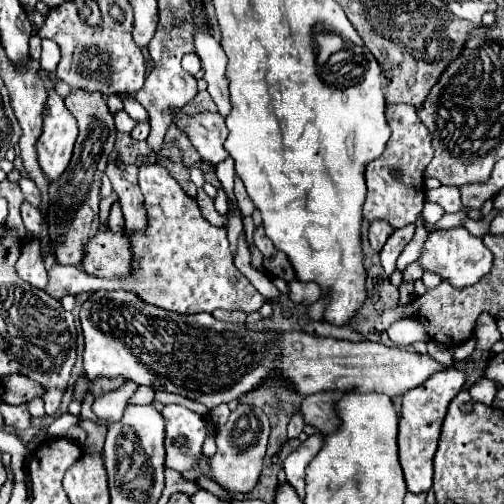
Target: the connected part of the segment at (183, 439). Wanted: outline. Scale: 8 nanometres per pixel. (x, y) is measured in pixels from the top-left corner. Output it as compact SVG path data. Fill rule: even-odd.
M165 405L161 415L165 419L165 465L179 473L193 471L205 441L203 417L181 405Z

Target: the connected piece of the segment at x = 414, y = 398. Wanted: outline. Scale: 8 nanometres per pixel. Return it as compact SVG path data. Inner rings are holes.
M449 367L435 373L417 389L403 395L401 419L399 419L399 461L405 473L405 481L411 493L427 493L433 485L433 457L437 451L437 439L441 433L441 423L445 419L451 399L461 391L465 383L465 373Z

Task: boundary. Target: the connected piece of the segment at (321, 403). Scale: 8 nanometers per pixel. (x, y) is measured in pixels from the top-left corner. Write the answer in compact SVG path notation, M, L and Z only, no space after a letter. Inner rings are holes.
M323 391L323 393L305 397L303 403L299 405L299 413L301 413L305 425L311 425L325 435L337 431L339 419L337 419L333 407L335 407L335 401L339 401L341 397L343 397L341 391Z

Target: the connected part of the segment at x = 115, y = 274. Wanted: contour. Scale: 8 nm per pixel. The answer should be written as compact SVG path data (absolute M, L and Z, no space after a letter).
M99 231L93 239L89 239L81 267L85 273L89 273L93 277L103 277L103 279L127 277L127 273L133 271L133 249L129 249L129 237L125 233Z

